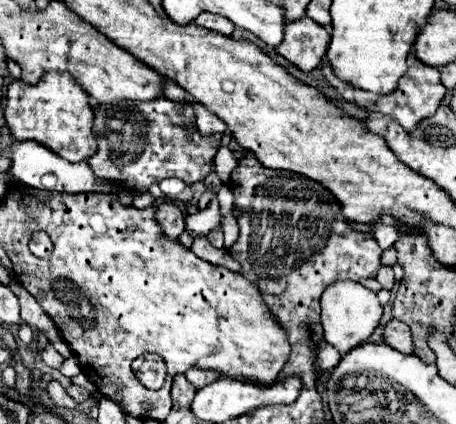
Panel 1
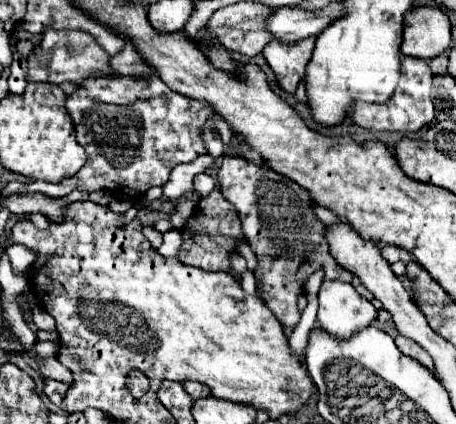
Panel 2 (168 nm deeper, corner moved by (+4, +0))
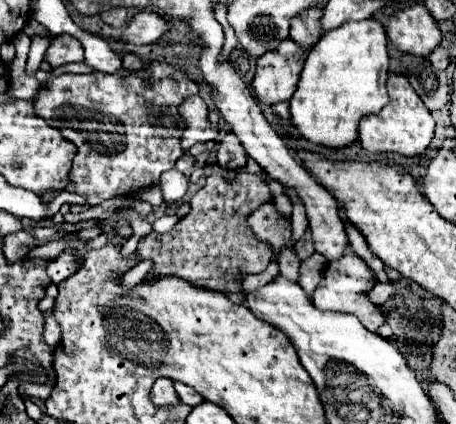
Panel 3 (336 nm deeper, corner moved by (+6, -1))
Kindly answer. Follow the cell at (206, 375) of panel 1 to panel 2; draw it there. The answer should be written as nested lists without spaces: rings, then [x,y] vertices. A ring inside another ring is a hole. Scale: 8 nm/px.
[[[184,381],[182,385],[184,385],[186,393],[190,393],[190,397],[192,397],[192,399],[200,399],[200,397],[206,397],[206,395],[210,395],[210,389],[208,389],[206,385],[202,385],[202,383]]]

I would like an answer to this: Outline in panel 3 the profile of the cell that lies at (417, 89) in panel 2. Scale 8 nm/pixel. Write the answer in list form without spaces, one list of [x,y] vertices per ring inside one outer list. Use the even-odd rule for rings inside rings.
[[[404,74],[389,75],[387,90],[390,102],[378,114],[368,114],[360,120],[358,136],[362,146],[368,152],[398,152],[404,156],[422,154],[434,136],[434,118],[430,110],[424,106]]]

